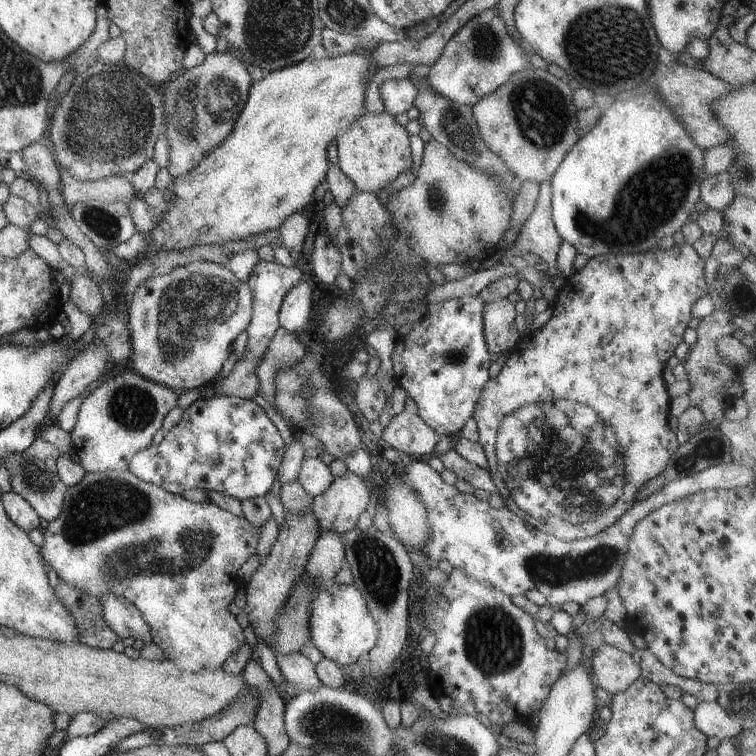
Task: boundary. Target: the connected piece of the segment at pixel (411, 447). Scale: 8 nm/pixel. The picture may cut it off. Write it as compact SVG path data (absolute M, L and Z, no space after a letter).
M402 410L383 428L381 438L413 459L427 459L433 455L441 436L420 415Z

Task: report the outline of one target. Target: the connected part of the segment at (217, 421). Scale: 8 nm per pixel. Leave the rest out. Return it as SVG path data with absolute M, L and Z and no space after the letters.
M200 397L183 410L178 425L160 444L136 452L129 471L175 495L200 489L241 501L265 496L276 480L287 447L277 430L266 411L252 399Z

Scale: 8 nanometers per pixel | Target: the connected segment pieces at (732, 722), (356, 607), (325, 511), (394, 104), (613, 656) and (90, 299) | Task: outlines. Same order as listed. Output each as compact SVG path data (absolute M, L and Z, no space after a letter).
M699 701L693 712L694 722L698 730L707 737L716 736L721 741L725 738L736 737L746 725L730 711L724 710L718 701Z
M331 582L319 590L310 604L310 638L326 659L333 660L342 668L347 665L354 667L362 654L374 648L378 642L378 626L364 596L354 583L346 585Z
M346 470L342 476L334 479L326 494L321 494L314 499L313 511L314 518L320 524L320 532L334 530L343 535L348 530L357 526L360 515L366 510L366 506L373 500L374 483L365 478L360 478L358 474Z
M410 78L386 80L379 87L380 101L384 103L385 111L392 116L408 111L414 104L418 87Z
M602 643L593 654L594 683L610 694L624 692L641 678L640 665L631 654Z
M85 274L73 278L70 285L69 298L79 308L80 312L88 314L91 318L98 316L104 306L104 296L100 292L100 286Z

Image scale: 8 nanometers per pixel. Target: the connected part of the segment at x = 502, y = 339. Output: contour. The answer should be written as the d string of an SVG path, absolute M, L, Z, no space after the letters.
M508 297L484 306L483 335L488 352L506 352L521 339L516 329L516 307Z

